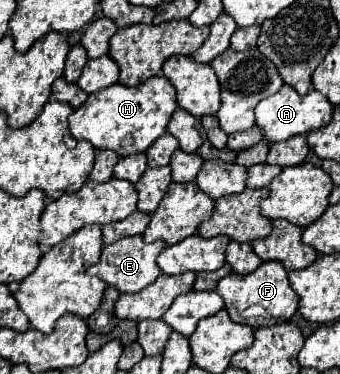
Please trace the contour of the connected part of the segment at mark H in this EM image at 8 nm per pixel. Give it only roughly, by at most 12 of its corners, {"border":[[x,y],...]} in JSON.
{"border":[[164,77],[92,93],[70,135],[118,155],[166,133],[176,93]]}

